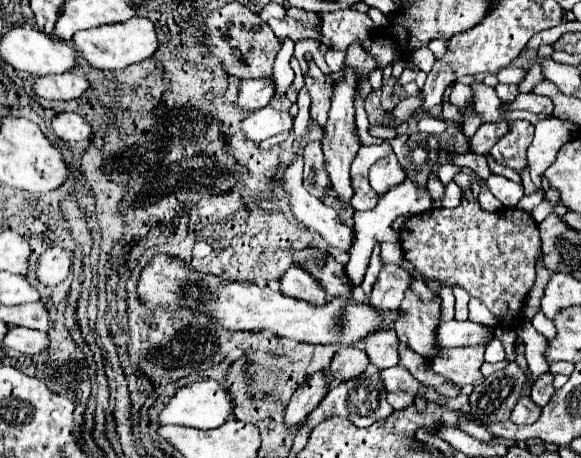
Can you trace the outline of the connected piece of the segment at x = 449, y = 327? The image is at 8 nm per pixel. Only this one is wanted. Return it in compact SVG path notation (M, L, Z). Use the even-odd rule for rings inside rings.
M450 320L450 322L442 322L438 326L438 344L444 348L478 346L488 336L490 336L490 332L484 326L474 324L470 320L464 320L464 322Z

